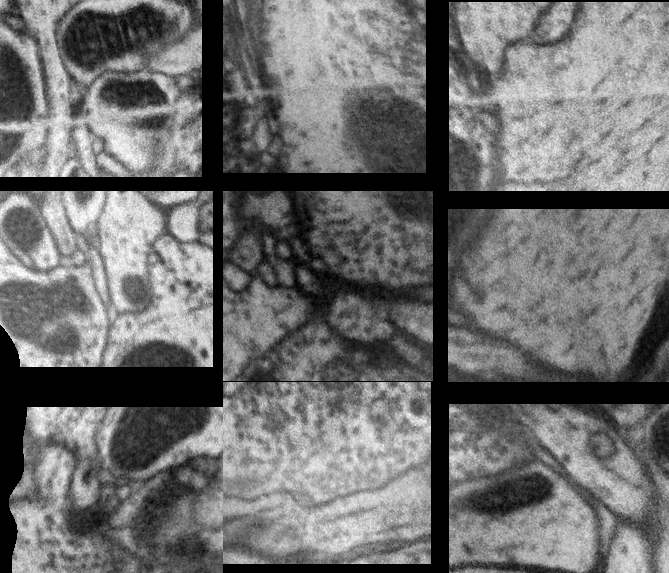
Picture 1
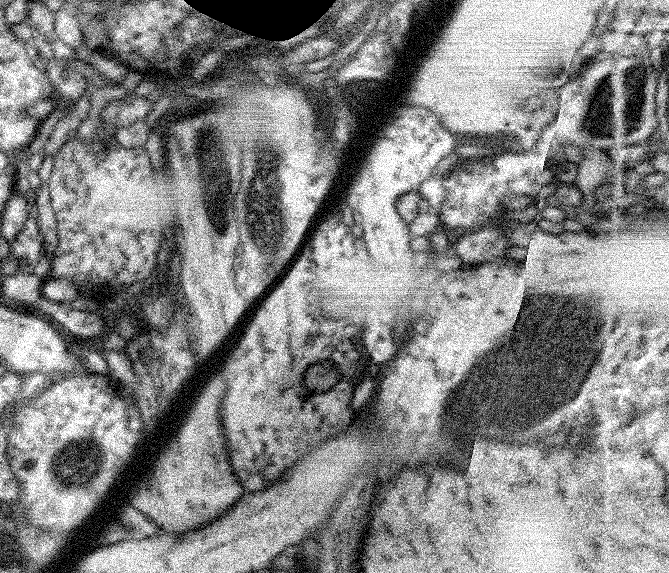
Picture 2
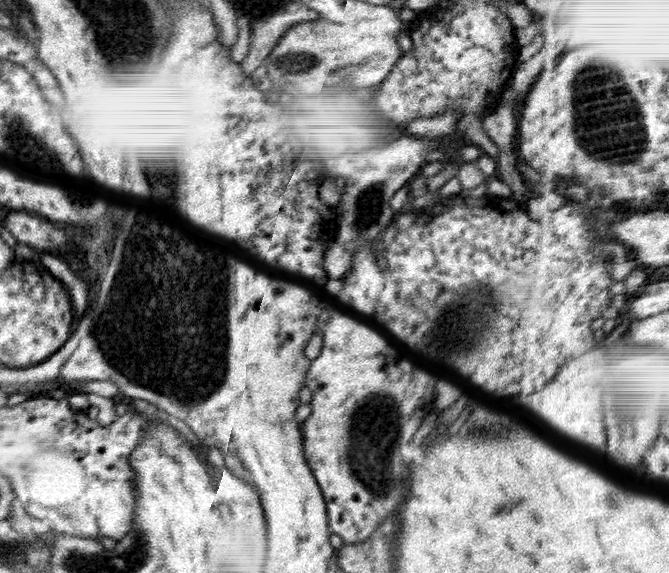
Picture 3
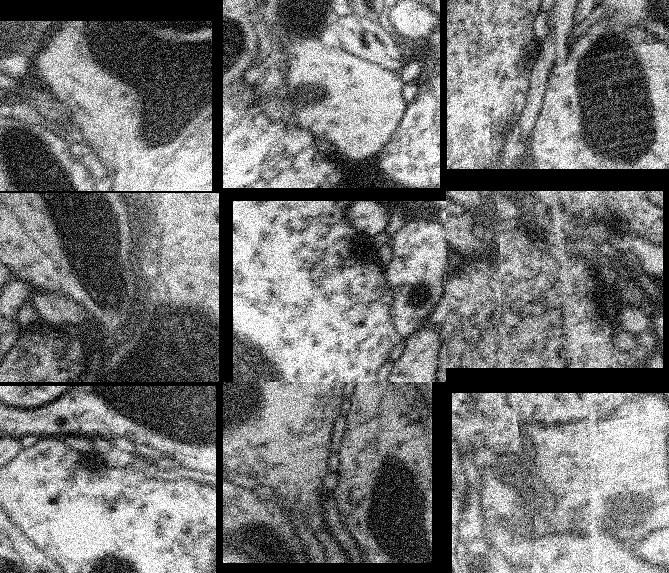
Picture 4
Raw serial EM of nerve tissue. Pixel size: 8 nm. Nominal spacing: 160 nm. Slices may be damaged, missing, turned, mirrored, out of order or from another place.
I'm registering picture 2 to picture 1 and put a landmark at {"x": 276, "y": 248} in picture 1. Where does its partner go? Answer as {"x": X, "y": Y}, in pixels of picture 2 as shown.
{"x": 442, "y": 247}

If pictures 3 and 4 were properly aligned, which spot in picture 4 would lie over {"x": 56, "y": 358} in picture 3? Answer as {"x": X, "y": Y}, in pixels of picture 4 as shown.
{"x": 57, "y": 405}

